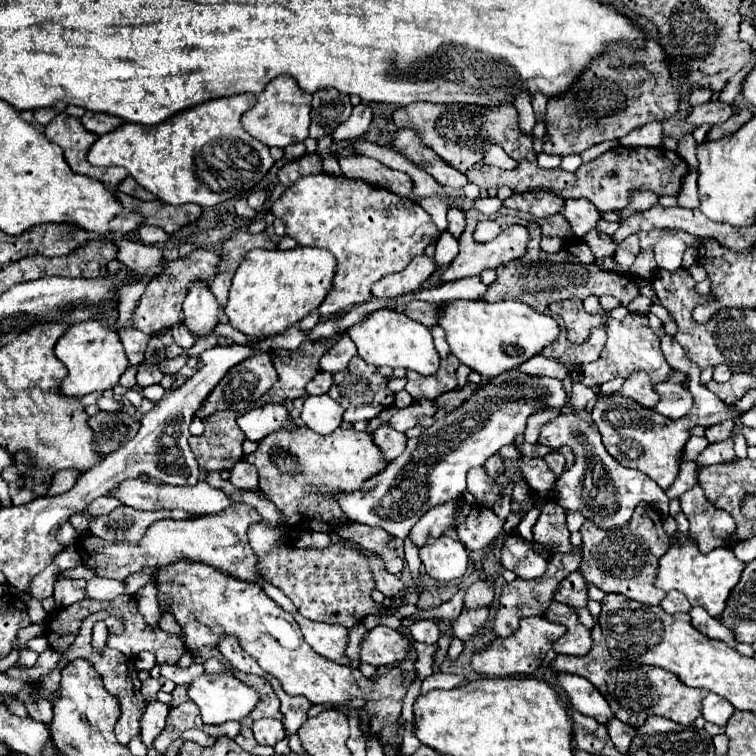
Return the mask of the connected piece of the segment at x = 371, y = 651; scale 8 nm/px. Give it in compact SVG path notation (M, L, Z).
M377 626L367 634L361 646L361 662L373 666L393 666L395 662L407 660L409 652L411 638L393 628Z

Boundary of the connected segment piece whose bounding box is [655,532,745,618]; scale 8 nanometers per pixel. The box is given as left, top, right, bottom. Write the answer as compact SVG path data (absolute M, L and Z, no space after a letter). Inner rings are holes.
M675 532L671 536L671 548L659 560L655 586L665 592L669 590L683 592L691 602L691 606L701 606L711 616L717 618L717 614L721 614L721 610L725 608L725 598L729 598L729 590L733 590L733 586L737 584L737 578L741 576L743 568L745 564L735 558L733 550L715 548L709 554L701 554L697 544L687 534Z

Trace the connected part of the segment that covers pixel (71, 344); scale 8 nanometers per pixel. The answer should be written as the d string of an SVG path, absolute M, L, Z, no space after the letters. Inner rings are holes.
M97 320L73 324L55 346L57 358L69 368L69 374L61 380L59 390L65 396L85 396L97 390L111 390L117 386L121 374L127 370L129 360L115 330L101 326Z

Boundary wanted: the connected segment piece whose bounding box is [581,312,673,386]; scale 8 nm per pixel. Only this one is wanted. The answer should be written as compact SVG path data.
M627 314L627 318L623 322L607 318L607 344L605 344L605 356L599 356L599 360L591 362L591 364L583 364L583 384L585 386L599 386L611 378L629 378L633 372L647 372L651 378L651 384L657 386L665 380L669 380L669 376L673 374L673 368L665 362L665 356L659 348L659 336L651 330L647 316L645 314Z

